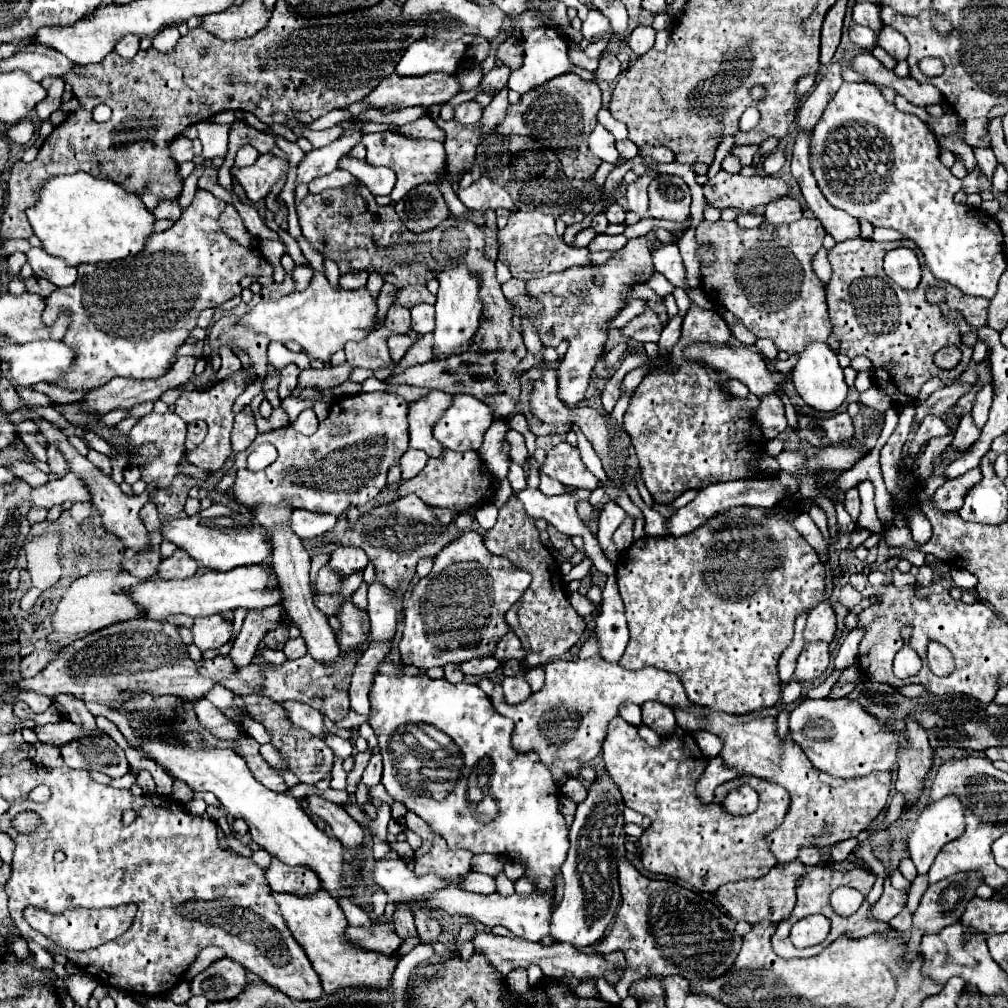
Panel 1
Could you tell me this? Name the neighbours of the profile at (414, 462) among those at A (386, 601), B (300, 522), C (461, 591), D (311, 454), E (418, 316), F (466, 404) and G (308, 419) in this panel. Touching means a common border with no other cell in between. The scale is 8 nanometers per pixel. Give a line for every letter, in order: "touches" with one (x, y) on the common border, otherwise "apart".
A: apart
B: apart
C: apart
D: touches (402, 455)
E: apart
F: apart
G: apart

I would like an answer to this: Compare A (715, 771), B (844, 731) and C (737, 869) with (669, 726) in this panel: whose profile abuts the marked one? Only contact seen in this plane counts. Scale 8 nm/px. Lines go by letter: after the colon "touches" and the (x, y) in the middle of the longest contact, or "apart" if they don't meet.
A: apart
B: apart
C: touches (670, 733)

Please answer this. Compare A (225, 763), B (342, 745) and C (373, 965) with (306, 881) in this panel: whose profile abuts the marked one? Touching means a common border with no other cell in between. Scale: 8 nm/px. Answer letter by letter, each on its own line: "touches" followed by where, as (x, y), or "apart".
A: touches (301, 865)
B: apart
C: touches (295, 894)

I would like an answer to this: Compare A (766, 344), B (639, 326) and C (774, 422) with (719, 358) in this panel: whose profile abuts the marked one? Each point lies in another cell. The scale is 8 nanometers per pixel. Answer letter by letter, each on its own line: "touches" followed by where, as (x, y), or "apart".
A: touches (760, 353)
B: apart
C: touches (769, 394)

